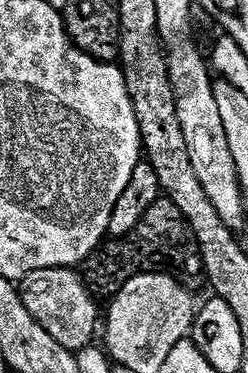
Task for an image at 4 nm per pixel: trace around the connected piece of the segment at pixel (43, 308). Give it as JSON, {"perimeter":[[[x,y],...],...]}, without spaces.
{"perimeter":[[[52,267],[51,269],[39,269],[26,275],[20,280],[19,290],[23,305],[31,313],[31,317],[37,319],[38,325],[49,334],[59,346],[69,351],[78,353],[94,342],[93,334],[97,331],[97,303],[92,299],[90,288],[84,278],[76,270],[68,267]]]}

